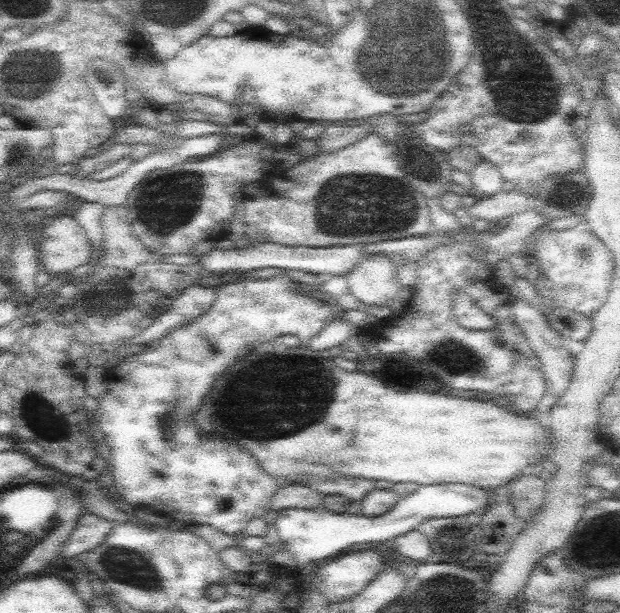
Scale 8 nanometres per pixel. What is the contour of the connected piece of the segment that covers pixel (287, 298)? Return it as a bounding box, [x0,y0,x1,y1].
[86,274,335,536]

